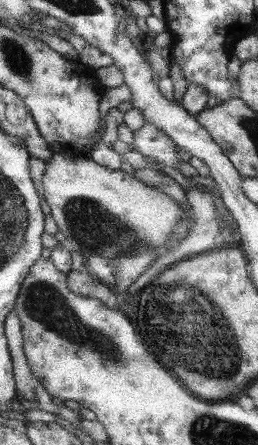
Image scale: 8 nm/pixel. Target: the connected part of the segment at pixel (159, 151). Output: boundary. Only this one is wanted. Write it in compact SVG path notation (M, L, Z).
M144 120L142 126L133 131L133 149L166 167L177 169L177 146L162 132L153 123Z

